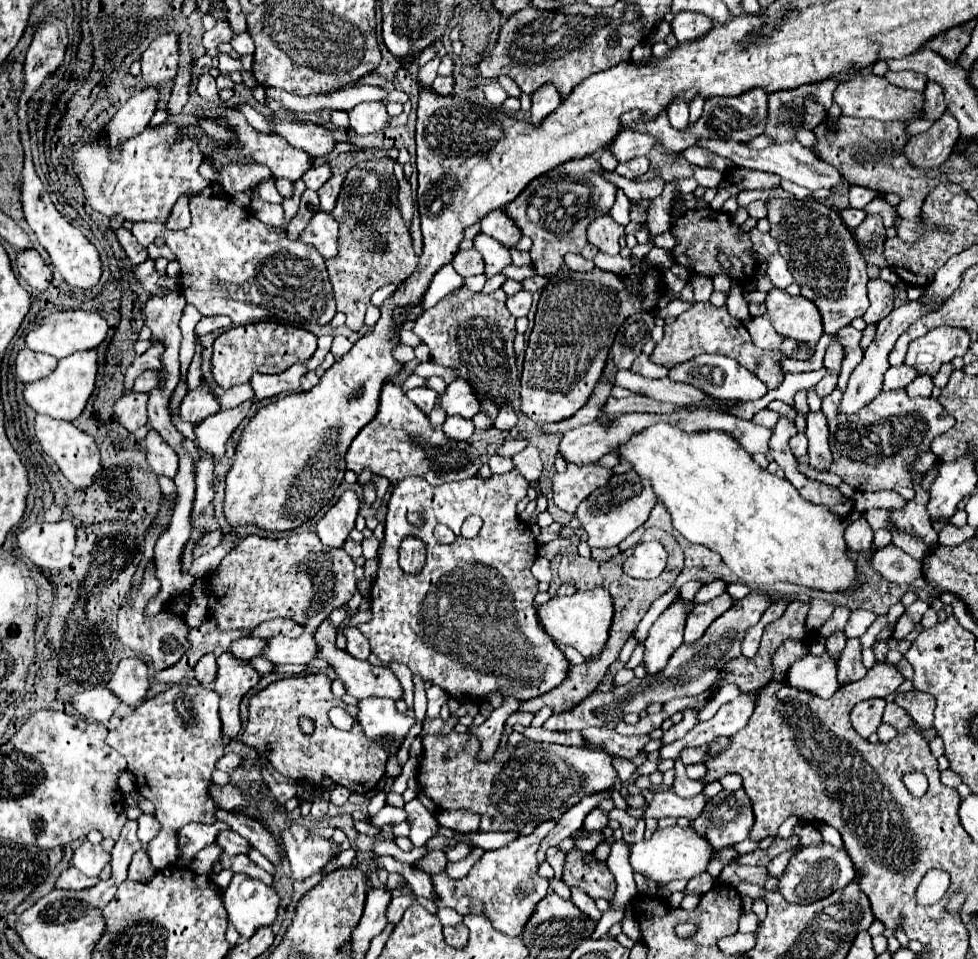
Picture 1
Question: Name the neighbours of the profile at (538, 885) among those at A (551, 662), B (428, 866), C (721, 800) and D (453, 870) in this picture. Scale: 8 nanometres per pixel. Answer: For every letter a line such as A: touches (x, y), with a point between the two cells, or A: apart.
A: apart
B: touches (437, 873)
C: apart
D: touches (466, 873)

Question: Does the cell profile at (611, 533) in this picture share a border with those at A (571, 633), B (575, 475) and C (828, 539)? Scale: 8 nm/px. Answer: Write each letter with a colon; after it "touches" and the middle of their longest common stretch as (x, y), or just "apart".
A: apart
B: touches (592, 493)
C: touches (649, 481)

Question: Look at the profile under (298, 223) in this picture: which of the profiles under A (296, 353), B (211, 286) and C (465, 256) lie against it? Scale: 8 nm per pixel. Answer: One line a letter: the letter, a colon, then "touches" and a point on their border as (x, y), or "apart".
A: apart
B: touches (288, 237)
C: apart

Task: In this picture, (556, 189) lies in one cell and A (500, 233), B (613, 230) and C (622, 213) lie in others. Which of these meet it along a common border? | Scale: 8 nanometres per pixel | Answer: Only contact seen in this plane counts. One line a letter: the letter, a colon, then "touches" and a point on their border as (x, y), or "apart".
A: touches (513, 220)
B: touches (591, 222)
C: touches (614, 200)

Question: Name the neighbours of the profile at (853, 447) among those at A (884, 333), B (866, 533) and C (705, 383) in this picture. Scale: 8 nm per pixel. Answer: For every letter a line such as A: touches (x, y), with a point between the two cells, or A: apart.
A: touches (853, 412)
B: apart
C: apart

